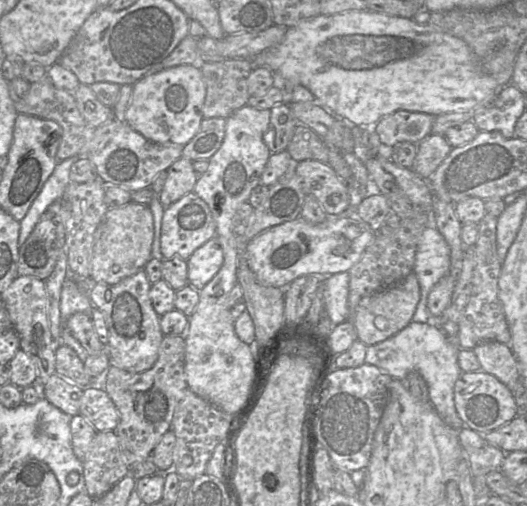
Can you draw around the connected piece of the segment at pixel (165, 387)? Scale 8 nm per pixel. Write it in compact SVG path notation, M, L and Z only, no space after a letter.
M164 335L155 364L142 373L133 373L110 365L100 379L119 413L115 433L119 439L123 459L132 466L151 455L163 435L171 429L175 409L188 388L185 366L185 339Z

